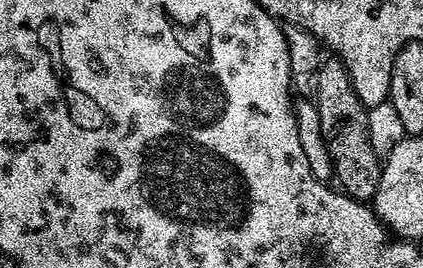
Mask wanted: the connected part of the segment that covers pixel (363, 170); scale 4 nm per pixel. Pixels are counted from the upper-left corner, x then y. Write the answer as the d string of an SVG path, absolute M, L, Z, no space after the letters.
M326 57L319 66L315 79L316 94L317 114L321 117L322 124L337 126L337 131L329 138L329 154L334 158L333 170L337 173L336 185L347 197L368 203L379 188L383 162L372 148L371 138L368 136L369 111L360 102L352 87L351 76L338 57Z

